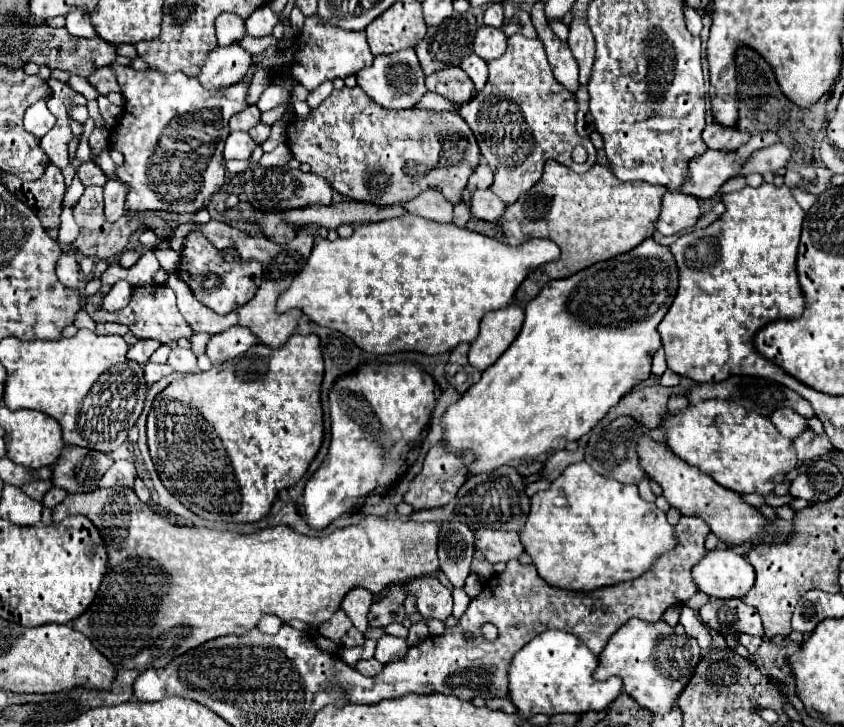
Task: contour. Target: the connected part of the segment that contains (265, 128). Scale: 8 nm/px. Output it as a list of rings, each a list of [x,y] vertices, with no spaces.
[[[260,122],[260,124],[256,124],[256,126],[250,130],[250,136],[256,140],[256,144],[262,144],[262,142],[270,136],[270,126],[264,124],[264,122]]]

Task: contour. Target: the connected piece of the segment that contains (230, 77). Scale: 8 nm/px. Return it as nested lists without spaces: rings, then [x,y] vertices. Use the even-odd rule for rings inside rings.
[[[232,44],[228,48],[218,46],[214,52],[208,54],[198,80],[206,90],[210,88],[220,90],[240,82],[248,72],[248,68],[250,68],[250,54],[240,44]]]

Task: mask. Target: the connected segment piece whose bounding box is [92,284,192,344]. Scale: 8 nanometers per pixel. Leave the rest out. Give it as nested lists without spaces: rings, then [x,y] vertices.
[[[150,284],[150,286],[136,286],[132,288],[132,300],[124,310],[118,312],[104,312],[104,310],[96,310],[92,314],[94,322],[120,322],[126,324],[130,328],[130,332],[140,340],[152,338],[158,340],[162,344],[170,342],[170,340],[180,340],[180,338],[190,338],[192,330],[186,324],[186,320],[180,316],[178,308],[176,308],[176,296],[172,292],[172,288],[168,286],[158,286],[158,284]]]

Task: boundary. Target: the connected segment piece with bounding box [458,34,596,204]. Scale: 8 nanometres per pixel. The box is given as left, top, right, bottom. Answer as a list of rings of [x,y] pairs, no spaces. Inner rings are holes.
[[[522,34],[510,36],[508,38],[508,48],[506,52],[488,62],[488,70],[490,70],[490,78],[486,82],[486,88],[476,94],[468,104],[464,104],[458,114],[468,122],[468,126],[472,128],[478,146],[480,146],[480,154],[484,156],[484,160],[488,162],[488,166],[494,172],[494,182],[492,182],[492,192],[504,202],[504,204],[512,204],[518,200],[520,194],[524,194],[526,190],[530,190],[542,176],[542,168],[546,164],[546,160],[556,160],[566,164],[568,168],[572,168],[574,172],[586,172],[594,166],[596,162],[596,150],[588,150],[588,162],[584,164],[576,164],[570,154],[572,148],[576,144],[584,144],[588,140],[584,140],[582,136],[578,136],[576,132],[576,112],[578,112],[578,102],[574,98],[574,94],[570,94],[568,90],[562,88],[562,84],[554,78],[552,68],[546,60],[546,52],[544,52],[544,44],[536,38],[524,38]]]

